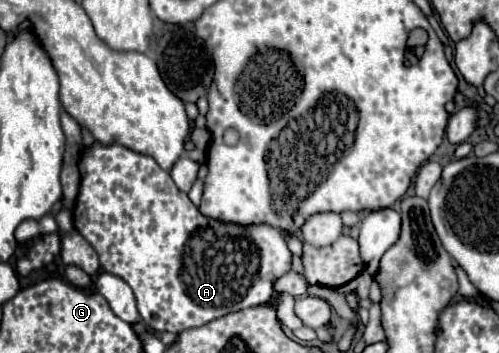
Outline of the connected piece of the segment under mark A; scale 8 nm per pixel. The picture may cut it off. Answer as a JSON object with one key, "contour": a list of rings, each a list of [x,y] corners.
{"contour":[[[94,142],[90,148],[84,148],[80,160],[78,160],[78,170],[80,170],[80,190],[78,190],[78,198],[76,198],[76,206],[72,212],[72,220],[74,220],[74,228],[92,244],[92,248],[98,252],[100,256],[100,266],[104,272],[114,274],[118,278],[122,278],[134,292],[136,300],[138,300],[138,312],[142,316],[142,322],[154,330],[154,332],[172,332],[172,334],[180,334],[182,330],[188,328],[198,328],[204,326],[228,312],[236,312],[242,308],[250,308],[250,306],[260,306],[266,304],[272,298],[272,284],[278,276],[286,274],[290,270],[290,260],[292,260],[292,252],[286,246],[284,234],[280,230],[276,230],[274,226],[268,224],[252,224],[252,226],[240,226],[240,224],[228,224],[228,222],[220,222],[214,218],[208,218],[204,214],[200,214],[200,210],[190,202],[186,192],[176,190],[176,184],[172,182],[172,176],[162,170],[154,158],[138,154],[128,150],[126,146],[120,144],[110,144],[104,146],[100,142]]]}

